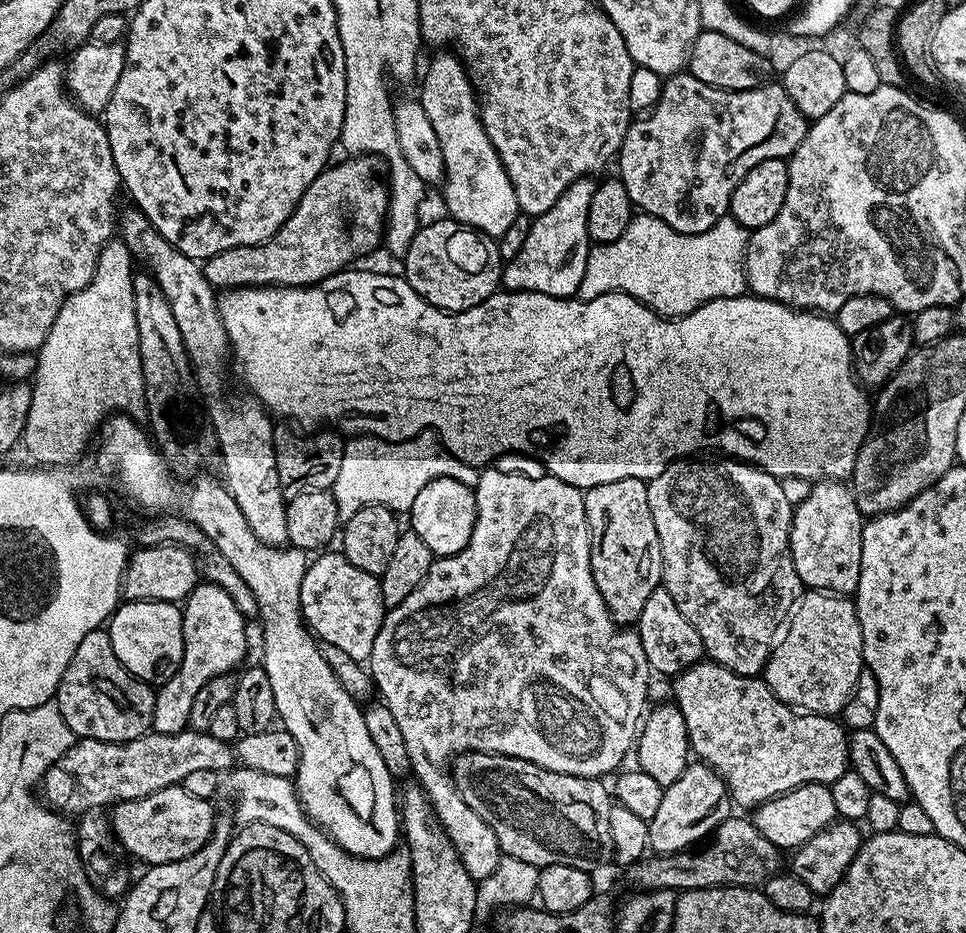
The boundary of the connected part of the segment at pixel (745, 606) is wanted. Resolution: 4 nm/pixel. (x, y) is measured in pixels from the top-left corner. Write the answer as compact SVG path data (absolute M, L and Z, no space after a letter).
M693 454L673 460L666 466L666 470L662 470L662 474L658 474L658 478L647 481L650 514L654 518L654 530L658 530L658 542L662 546L662 570L664 571L662 586L670 594L670 598L674 598L674 606L682 610L686 622L690 622L690 626L698 630L698 638L702 638L707 659L715 660L716 663L726 666L739 676L759 677L763 673L764 663L768 660L774 637L781 625L785 623L786 617L791 613L802 592L798 570L794 570L790 550L794 504L793 501L788 501L788 492L780 484L783 483L777 477L757 468L755 464L745 464L743 460L734 460L731 456L723 454Z

